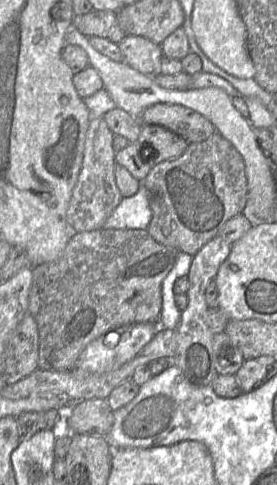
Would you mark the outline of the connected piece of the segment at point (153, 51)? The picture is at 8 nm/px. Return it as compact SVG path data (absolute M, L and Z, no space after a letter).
M126 35L119 43L123 62L146 75L158 73L163 52L161 45L136 35Z

